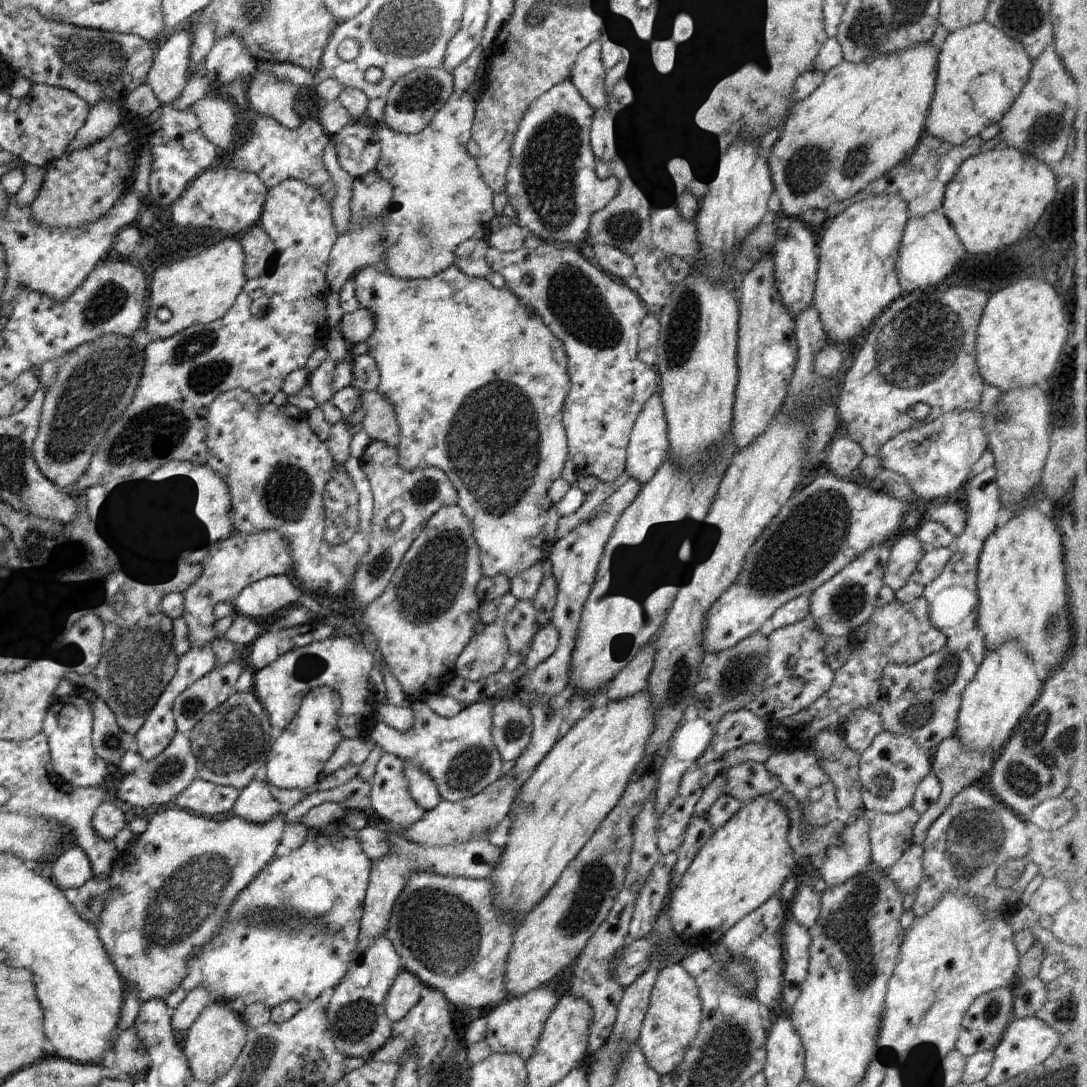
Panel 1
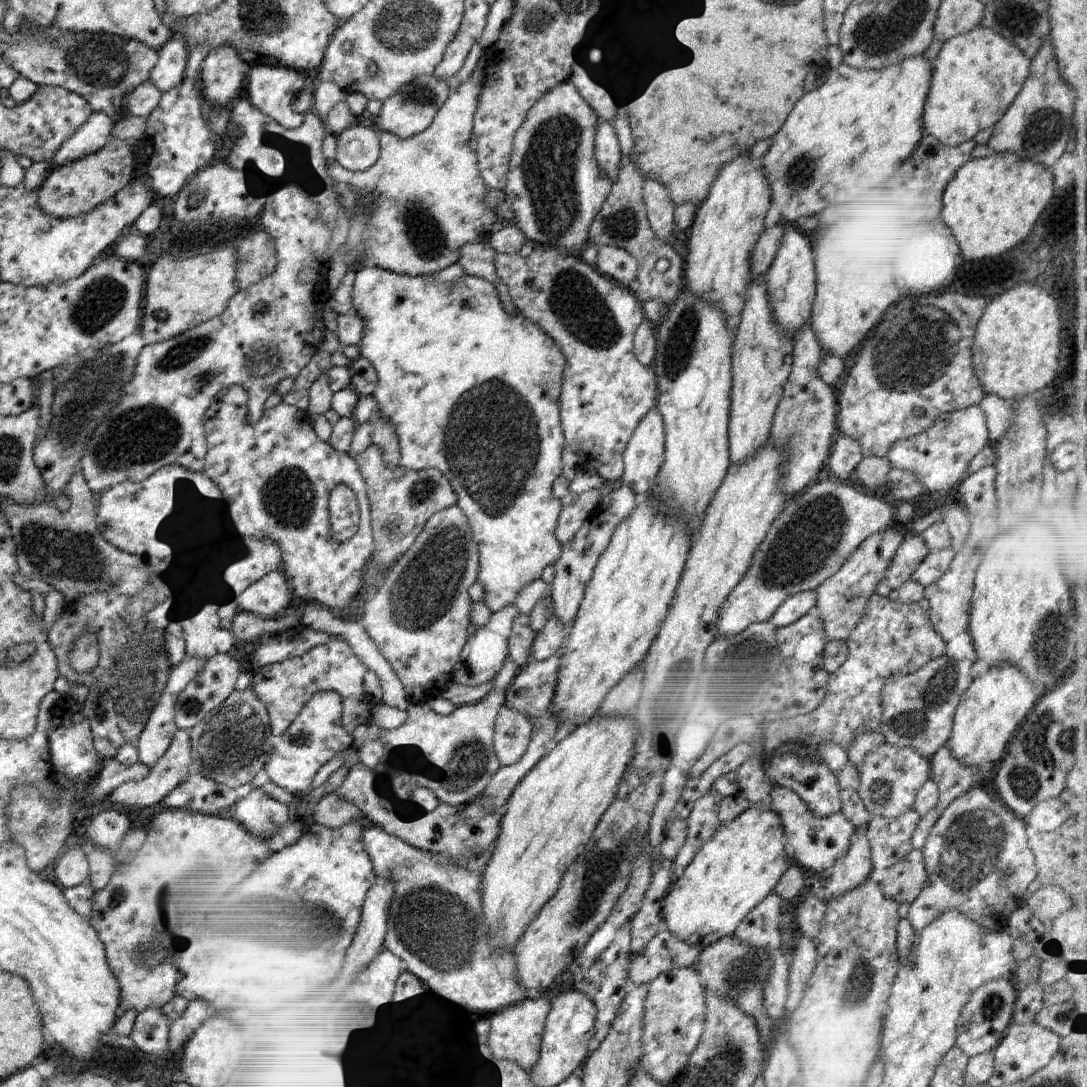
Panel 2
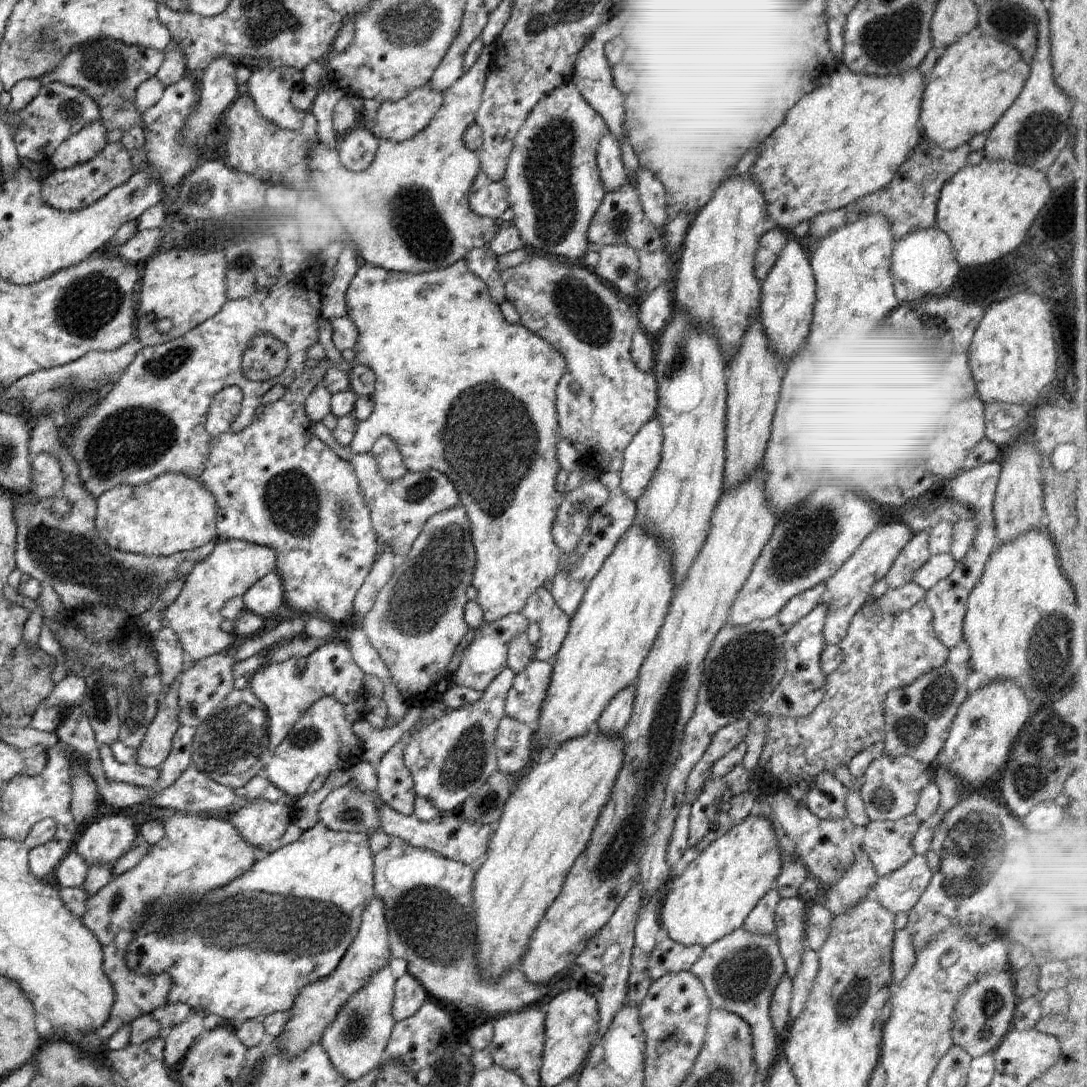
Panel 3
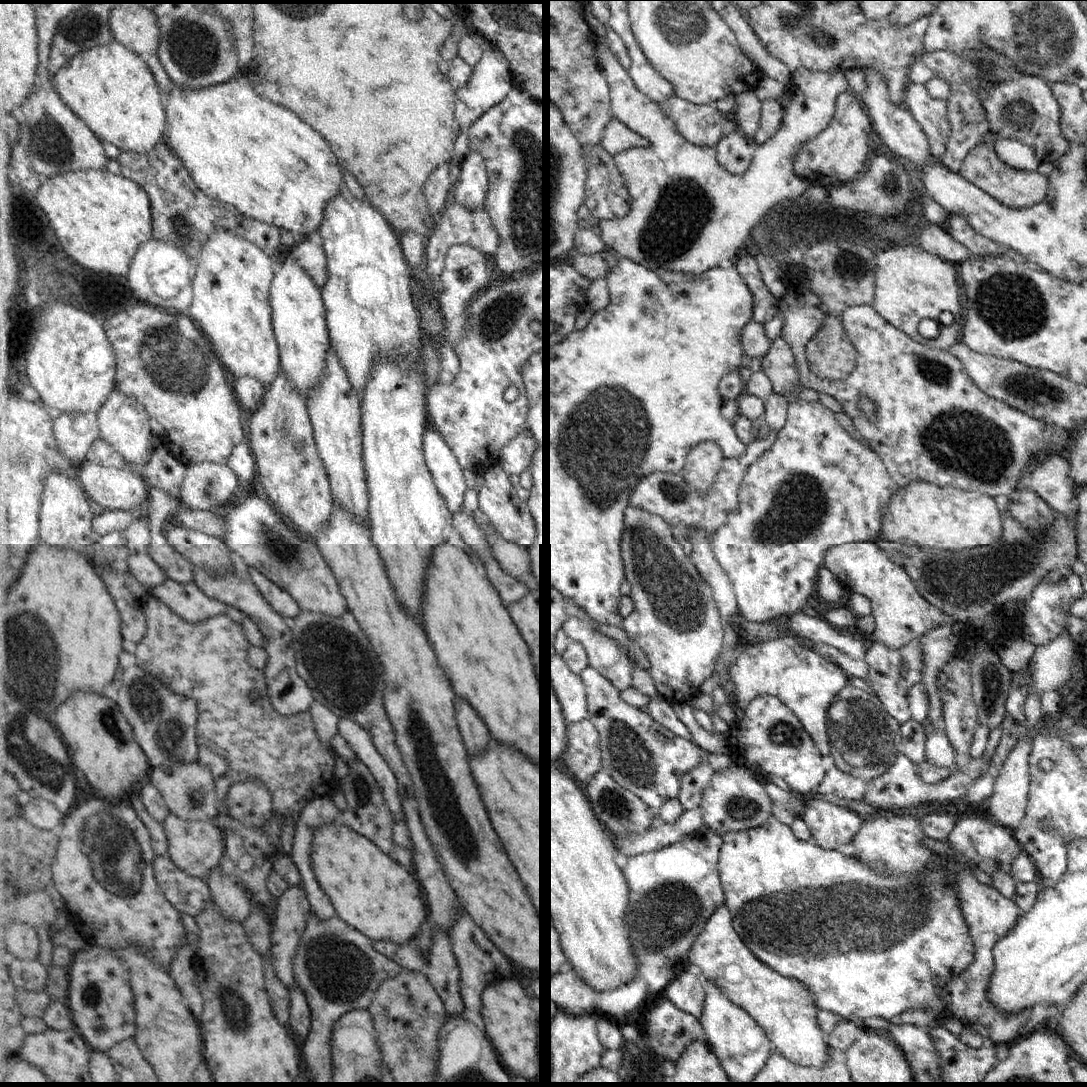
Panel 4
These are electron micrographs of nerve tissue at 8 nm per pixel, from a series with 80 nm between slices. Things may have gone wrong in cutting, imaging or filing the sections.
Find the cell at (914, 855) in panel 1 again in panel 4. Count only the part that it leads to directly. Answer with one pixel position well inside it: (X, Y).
(175, 887)

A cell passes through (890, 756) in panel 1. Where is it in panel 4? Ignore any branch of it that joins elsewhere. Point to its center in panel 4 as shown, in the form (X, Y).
(188, 791)

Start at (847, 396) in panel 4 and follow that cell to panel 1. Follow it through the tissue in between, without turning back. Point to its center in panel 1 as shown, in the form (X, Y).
(278, 321)

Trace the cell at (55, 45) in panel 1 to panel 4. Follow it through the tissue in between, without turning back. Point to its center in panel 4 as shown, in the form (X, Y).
(967, 75)

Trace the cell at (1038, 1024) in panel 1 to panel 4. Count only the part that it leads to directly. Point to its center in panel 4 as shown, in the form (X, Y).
(63, 1057)

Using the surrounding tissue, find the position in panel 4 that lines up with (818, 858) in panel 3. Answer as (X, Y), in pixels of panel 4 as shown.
(263, 853)

